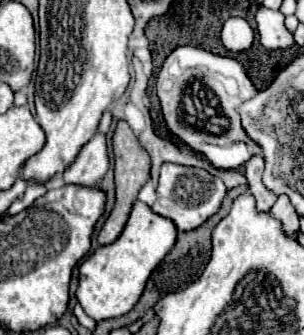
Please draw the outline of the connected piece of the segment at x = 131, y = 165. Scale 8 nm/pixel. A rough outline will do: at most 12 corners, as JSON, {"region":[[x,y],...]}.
{"region":[[125,121],[113,135],[117,201],[97,241],[123,231],[151,177],[149,153]]}

